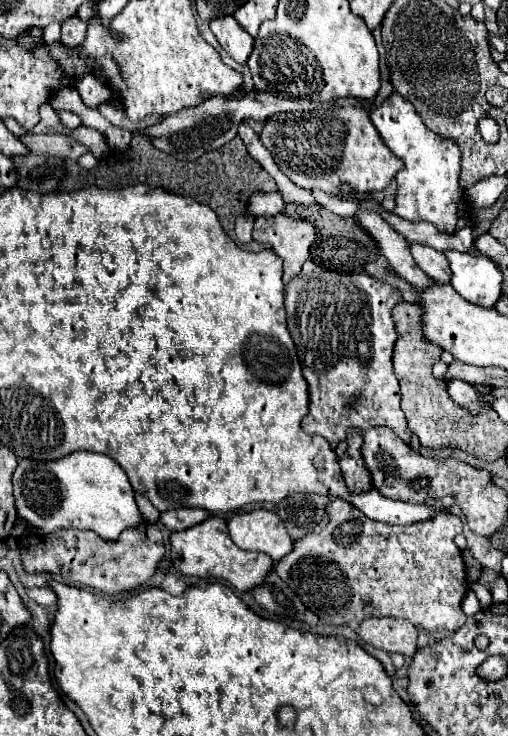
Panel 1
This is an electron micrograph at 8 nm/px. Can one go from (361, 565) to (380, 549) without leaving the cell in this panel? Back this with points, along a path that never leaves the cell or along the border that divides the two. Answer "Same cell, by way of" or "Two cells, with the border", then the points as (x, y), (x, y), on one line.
Same cell, by way of (371, 554)

